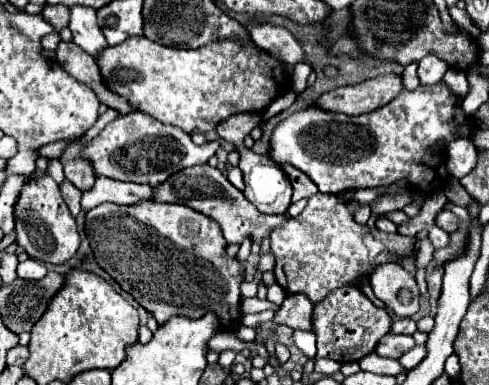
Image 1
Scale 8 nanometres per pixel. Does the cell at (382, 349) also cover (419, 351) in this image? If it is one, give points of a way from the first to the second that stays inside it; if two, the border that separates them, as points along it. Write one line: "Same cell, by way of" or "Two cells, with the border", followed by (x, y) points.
Two cells, with the border (398, 360), (403, 354), (406, 354), (407, 352), (409, 352), (409, 350), (412, 350), (416, 345)

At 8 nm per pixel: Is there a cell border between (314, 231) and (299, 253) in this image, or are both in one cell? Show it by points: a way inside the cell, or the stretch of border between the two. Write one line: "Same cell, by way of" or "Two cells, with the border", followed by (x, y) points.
Same cell, by way of (310, 243)

